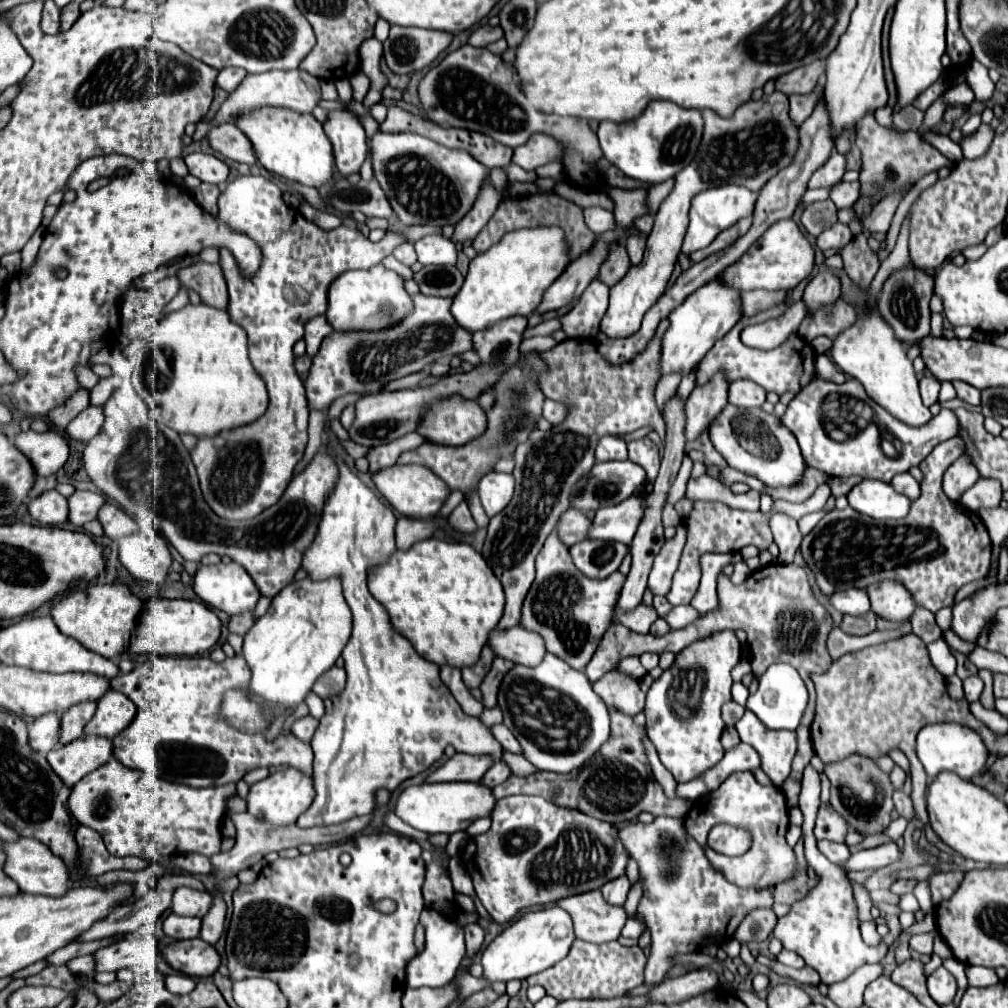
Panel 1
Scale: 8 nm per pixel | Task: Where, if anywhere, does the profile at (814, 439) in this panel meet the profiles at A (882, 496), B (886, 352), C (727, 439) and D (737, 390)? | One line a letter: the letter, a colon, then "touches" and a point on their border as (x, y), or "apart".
A: touches (877, 479)
B: touches (884, 408)
C: touches (796, 440)
D: apart

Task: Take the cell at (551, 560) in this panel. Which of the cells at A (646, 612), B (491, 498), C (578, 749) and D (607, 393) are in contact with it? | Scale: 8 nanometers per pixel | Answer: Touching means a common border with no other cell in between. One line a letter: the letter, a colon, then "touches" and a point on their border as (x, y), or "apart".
A: touches (612, 612)
B: apart
C: touches (564, 661)
D: touches (524, 598)

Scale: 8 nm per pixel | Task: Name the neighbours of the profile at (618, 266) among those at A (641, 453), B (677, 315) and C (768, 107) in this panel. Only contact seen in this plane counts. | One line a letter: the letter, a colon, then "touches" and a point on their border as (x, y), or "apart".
A: apart
B: apart
C: touches (622, 277)

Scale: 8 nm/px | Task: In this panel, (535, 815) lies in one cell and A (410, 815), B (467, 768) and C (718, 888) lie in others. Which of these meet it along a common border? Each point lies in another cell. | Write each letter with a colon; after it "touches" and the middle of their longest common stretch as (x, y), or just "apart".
A: touches (493, 809)
B: apart
C: touches (622, 842)

